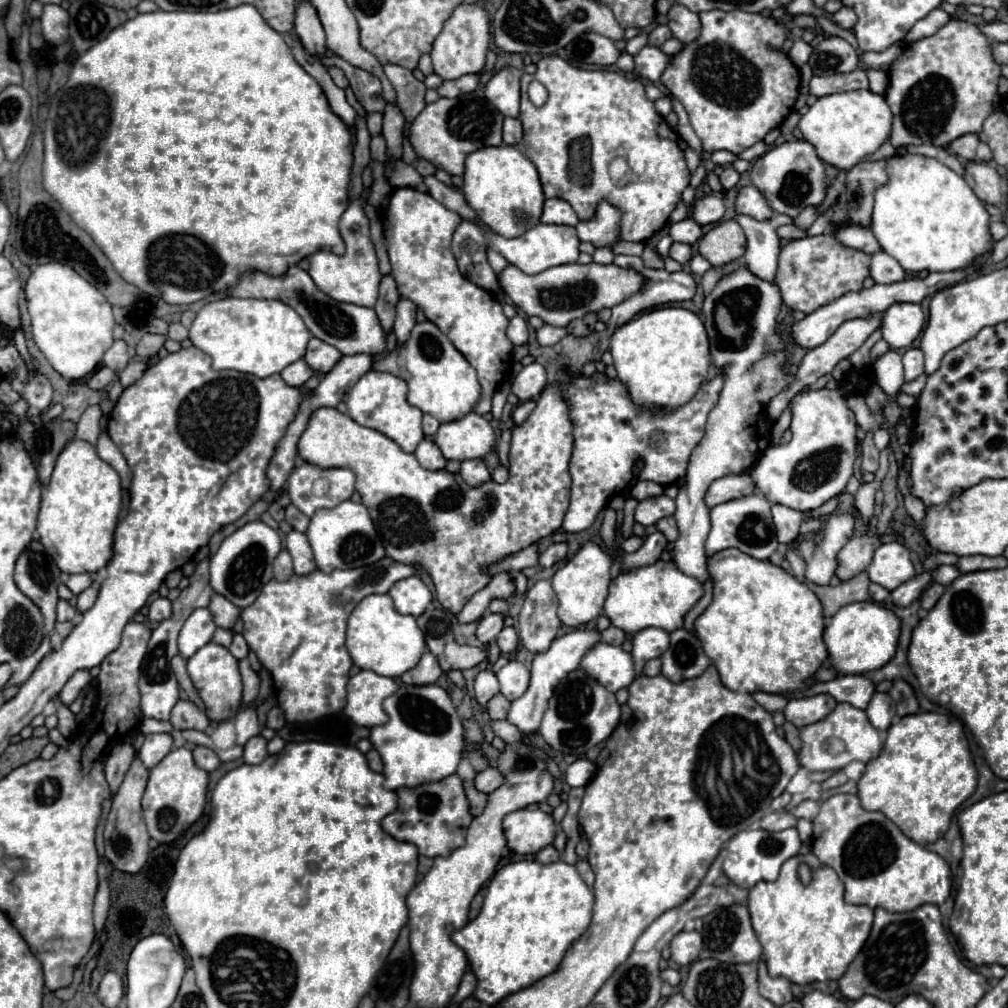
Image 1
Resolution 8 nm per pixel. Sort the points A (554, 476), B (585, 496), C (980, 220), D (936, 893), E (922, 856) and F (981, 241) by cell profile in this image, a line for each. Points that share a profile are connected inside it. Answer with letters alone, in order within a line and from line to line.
A
B
C F
D E

